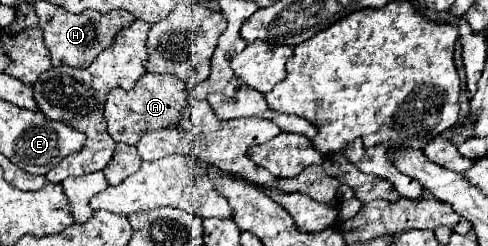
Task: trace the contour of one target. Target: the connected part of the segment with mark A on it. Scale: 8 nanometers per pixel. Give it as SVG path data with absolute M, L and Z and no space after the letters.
M143 74L139 78L139 86L131 92L113 90L107 94L105 102L105 120L109 136L115 142L123 142L135 146L139 138L155 128L175 126L181 118L181 110L187 106L187 90L185 82L177 76L169 74Z

